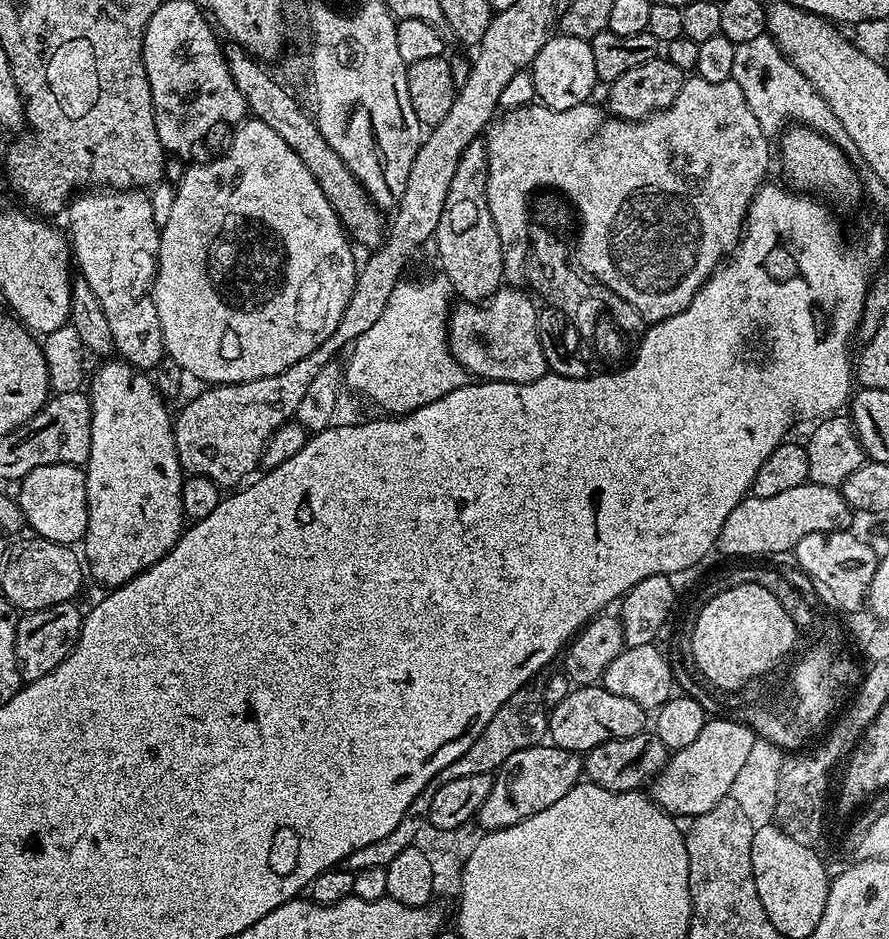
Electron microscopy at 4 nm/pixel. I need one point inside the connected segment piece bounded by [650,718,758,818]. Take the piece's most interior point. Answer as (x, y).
(694, 779)

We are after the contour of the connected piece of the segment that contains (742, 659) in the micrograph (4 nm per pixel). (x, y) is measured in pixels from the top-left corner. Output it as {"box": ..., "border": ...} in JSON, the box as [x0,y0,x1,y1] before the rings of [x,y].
{"box":[692,584,798,694],"border":[[[757,584],[734,586],[730,590],[722,590],[722,594],[714,594],[714,598],[699,605],[699,612],[695,617],[692,634],[693,660],[714,688],[724,694],[735,688],[743,689],[749,680],[756,678],[760,669],[768,668],[774,660],[783,661],[798,644],[798,626],[792,621],[790,614],[782,610],[782,602],[778,602],[778,598],[770,594],[770,590],[762,590],[762,586]]]}

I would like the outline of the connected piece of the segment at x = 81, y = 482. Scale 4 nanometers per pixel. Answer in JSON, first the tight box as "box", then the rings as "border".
{"box":[18,464,88,546],"border":[[[74,464],[38,466],[19,481],[18,503],[24,524],[32,527],[37,537],[59,544],[76,546],[83,541],[88,525],[85,469]]]}

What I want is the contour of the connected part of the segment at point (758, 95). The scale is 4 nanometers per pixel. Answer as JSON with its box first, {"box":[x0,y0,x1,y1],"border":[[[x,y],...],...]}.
{"box":[731,33,857,157],"border":[[[767,33],[736,46],[731,74],[732,80],[741,87],[746,104],[753,111],[754,118],[758,119],[762,132],[770,138],[777,137],[791,122],[795,122],[822,133],[838,145],[846,156],[857,157],[857,146],[850,140],[850,134],[843,129],[842,122],[835,117],[834,110],[830,109],[801,71],[785,58]]]}

